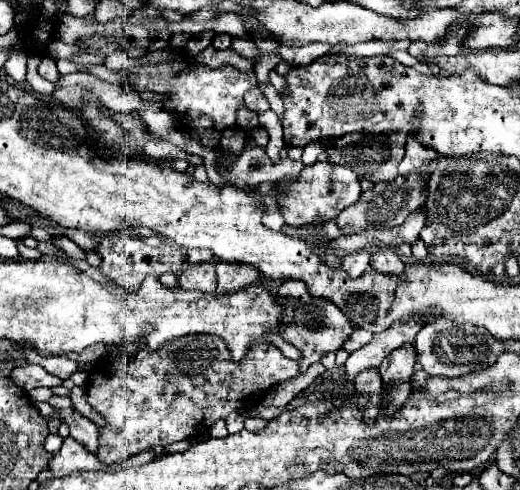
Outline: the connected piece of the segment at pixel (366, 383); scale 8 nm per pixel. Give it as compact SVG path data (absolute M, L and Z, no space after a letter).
M367 368L363 372L359 372L355 376L355 388L357 392L367 392L371 394L371 402L373 406L377 406L377 390L383 388L383 380L381 380L381 374L377 368Z

